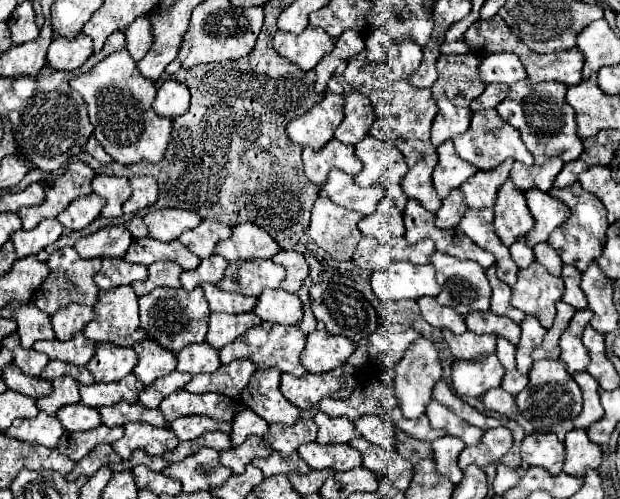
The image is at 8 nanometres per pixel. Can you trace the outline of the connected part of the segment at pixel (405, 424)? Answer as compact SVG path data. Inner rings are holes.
M425 414L419 416L417 420L405 420L405 418L403 418L403 420L397 422L397 426L399 426L399 430L403 430L405 434L409 434L411 438L425 440L425 442L433 442L433 440L445 436L443 430L433 430L433 428L431 428L431 424L429 424L429 420L427 420Z

